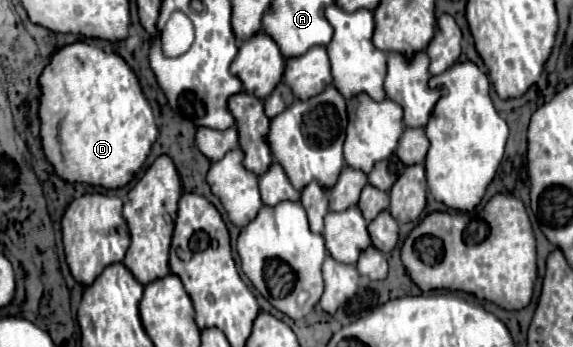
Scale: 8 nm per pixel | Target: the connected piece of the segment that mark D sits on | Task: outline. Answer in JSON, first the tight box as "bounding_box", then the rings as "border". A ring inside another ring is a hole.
{"bounding_box":[40,41,158,189],"border":[[[76,41],[60,47],[50,63],[44,67],[40,83],[40,137],[42,149],[56,175],[70,183],[88,183],[106,189],[124,187],[144,165],[152,143],[158,137],[158,129],[152,117],[152,109],[142,95],[140,83],[128,63],[116,55],[106,53],[100,47]]]}

